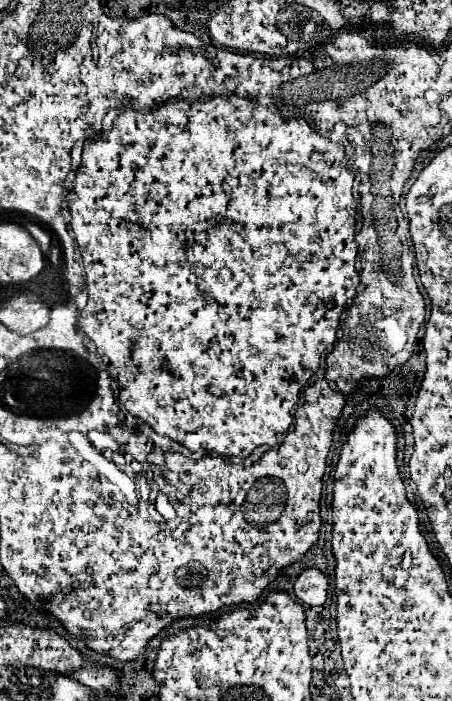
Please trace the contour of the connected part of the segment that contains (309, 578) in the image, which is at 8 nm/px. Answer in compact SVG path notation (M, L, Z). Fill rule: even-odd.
M314 567L304 569L294 583L294 593L302 603L308 605L322 605L326 601L326 589L328 589L328 581L324 573Z

